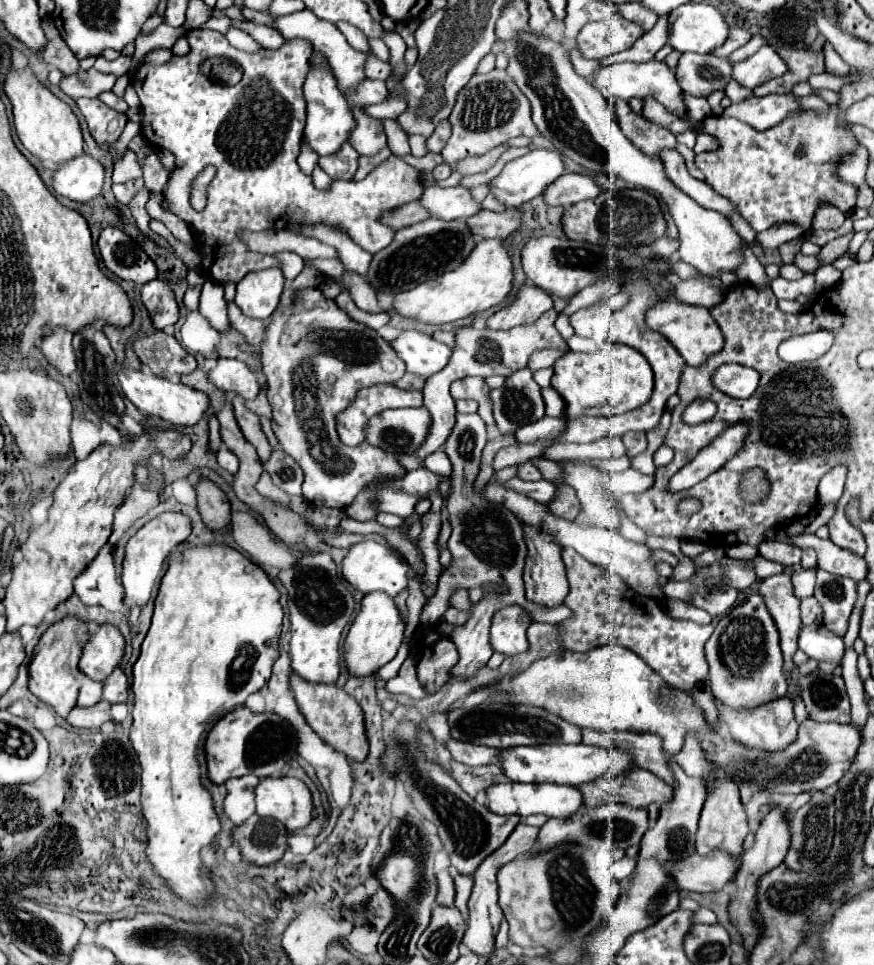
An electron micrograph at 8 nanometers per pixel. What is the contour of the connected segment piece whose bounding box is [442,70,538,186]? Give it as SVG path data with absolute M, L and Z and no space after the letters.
M492 70L488 74L472 76L472 80L464 86L464 92L460 92L454 104L454 110L450 114L450 124L452 124L452 136L442 150L442 156L444 156L444 162L452 168L450 178L454 178L458 186L464 178L464 174L458 172L460 160L482 156L510 138L516 138L522 134L538 134L532 122L530 102L522 94L522 90L516 86L516 82L508 76L506 70Z

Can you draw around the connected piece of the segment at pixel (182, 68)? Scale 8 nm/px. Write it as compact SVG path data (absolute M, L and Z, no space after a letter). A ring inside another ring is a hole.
M192 30L190 32L192 50L188 56L172 56L166 64L142 64L132 76L132 84L140 96L142 110L142 134L144 128L152 134L144 134L144 138L152 146L160 146L170 150L176 156L176 168L166 184L166 196L172 202L172 210L176 216L186 220L198 232L198 250L202 254L202 270L216 282L240 282L246 274L258 272L270 266L278 266L274 256L264 256L256 252L248 252L240 242L238 232L250 230L260 232L268 228L288 228L292 224L316 224L326 222L344 230L354 242L358 242L370 254L386 248L396 230L382 222L386 212L400 208L422 196L424 186L420 180L420 172L396 156L390 156L380 168L372 170L364 180L350 182L332 182L328 192L320 192L312 186L312 178L300 172L298 168L298 152L300 140L306 124L306 100L302 86L310 72L308 56L312 56L314 48L310 40L294 38L286 40L278 50L258 50L258 52L242 52L226 42L224 34L214 30ZM222 56L244 68L244 76L240 84L228 86L222 82L210 82L210 78L200 74L200 64L206 58ZM208 164L216 166L216 178L208 186L208 204L202 212L196 212L190 206L188 190L190 182L198 172L202 172Z

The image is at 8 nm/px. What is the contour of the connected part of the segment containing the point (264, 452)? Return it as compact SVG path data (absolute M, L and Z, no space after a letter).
M238 394L232 396L232 406L234 406L234 414L236 414L236 420L238 420L238 426L242 428L246 440L256 448L258 458L262 462L268 460L272 448L270 448L270 444L268 444L268 440L266 440L266 436L264 436L264 432L260 428L258 416L244 406L244 400Z

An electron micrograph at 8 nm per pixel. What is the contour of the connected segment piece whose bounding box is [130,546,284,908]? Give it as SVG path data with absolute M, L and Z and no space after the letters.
M228 546L186 548L182 560L172 560L162 578L152 626L142 642L140 658L134 664L134 724L130 728L130 742L142 766L140 804L146 822L146 856L154 874L160 876L168 890L186 906L212 906L216 884L200 852L204 848L216 850L214 842L222 830L212 794L202 784L202 768L196 756L200 736L206 732L208 722L216 722L226 712L242 706L250 694L258 692L270 680L272 664L278 660L278 638L284 616L278 598L280 594L264 570L240 552Z

